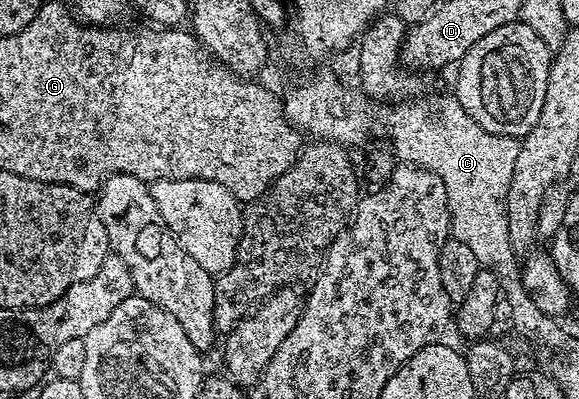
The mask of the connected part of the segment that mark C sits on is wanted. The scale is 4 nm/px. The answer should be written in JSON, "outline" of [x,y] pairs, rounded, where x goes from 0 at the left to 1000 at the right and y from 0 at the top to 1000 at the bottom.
{"outline":[[[784,238],[739,243],[734,253],[712,248],[712,273],[705,273],[705,283],[691,283],[691,323],[684,323],[684,333],[691,333],[691,373],[712,393],[705,411],[724,414],[727,424],[739,424],[763,449],[774,491],[774,526],[781,541],[779,591],[805,609],[805,619],[826,639],[826,659],[838,674],[848,674],[864,697],[865,727],[884,714],[884,694],[902,694],[900,667],[881,609],[881,569],[874,549],[877,461],[881,439],[888,439],[898,353],[874,338],[848,336],[829,318],[793,263]]]}

